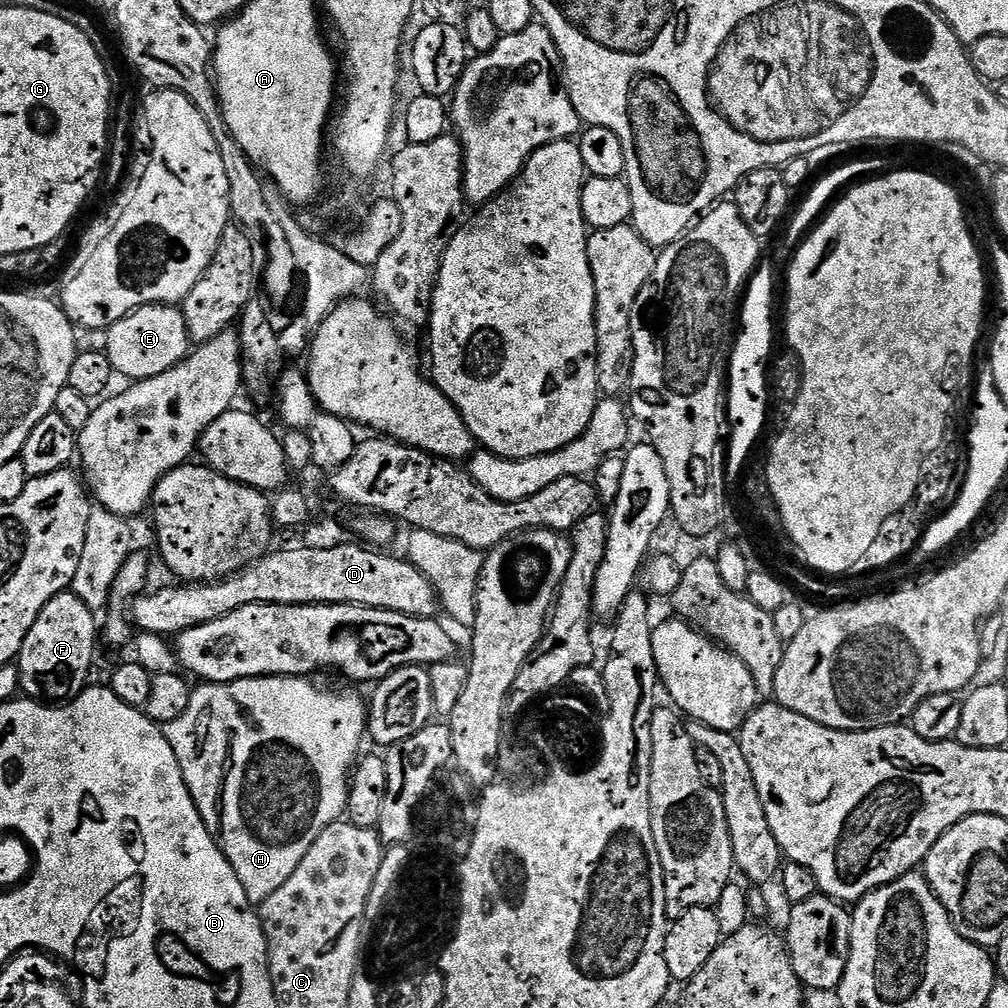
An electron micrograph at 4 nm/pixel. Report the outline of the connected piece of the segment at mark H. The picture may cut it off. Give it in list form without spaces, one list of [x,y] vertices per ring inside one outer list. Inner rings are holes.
[[[255,676],[252,680],[235,680],[229,684],[199,685],[190,698],[190,706],[186,706],[186,714],[182,718],[174,718],[174,722],[163,725],[164,735],[167,736],[170,746],[182,768],[182,778],[194,798],[194,806],[202,814],[202,822],[216,837],[220,849],[226,854],[238,882],[246,890],[248,899],[253,905],[259,906],[264,900],[294,874],[298,862],[302,862],[302,854],[306,854],[308,847],[323,828],[337,823],[348,811],[348,782],[350,773],[361,751],[360,739],[366,736],[366,712],[363,707],[356,708],[356,696],[352,692],[344,692],[339,696],[336,692],[323,692],[312,685],[313,681],[299,676]]]

